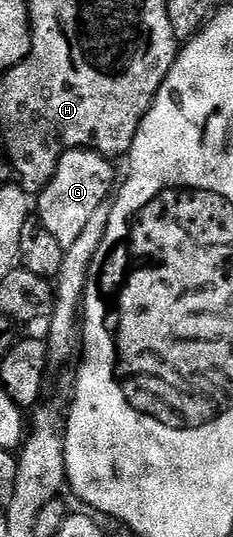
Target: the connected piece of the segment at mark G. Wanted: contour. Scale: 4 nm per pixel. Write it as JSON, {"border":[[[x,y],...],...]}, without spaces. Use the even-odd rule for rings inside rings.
{"border":[[[69,150],[64,152],[64,156],[60,156],[52,180],[43,188],[41,194],[37,195],[36,217],[42,221],[44,228],[48,228],[48,232],[52,232],[55,240],[60,240],[63,248],[76,244],[76,239],[80,232],[84,232],[92,212],[107,205],[115,189],[114,170],[110,166],[113,166],[111,159],[96,153],[95,150]]]}

